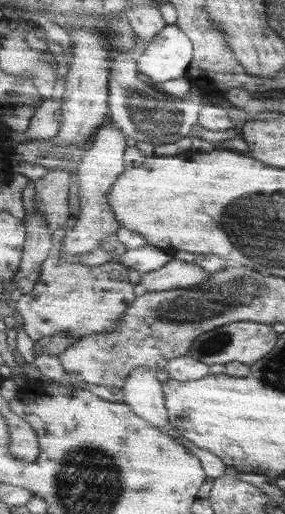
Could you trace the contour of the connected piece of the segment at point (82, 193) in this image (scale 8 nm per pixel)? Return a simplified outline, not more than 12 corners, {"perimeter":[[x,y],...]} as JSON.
{"perimeter":[[103,127],[75,175],[79,217],[59,259],[79,259],[117,235],[109,205],[125,173],[125,133]]}

